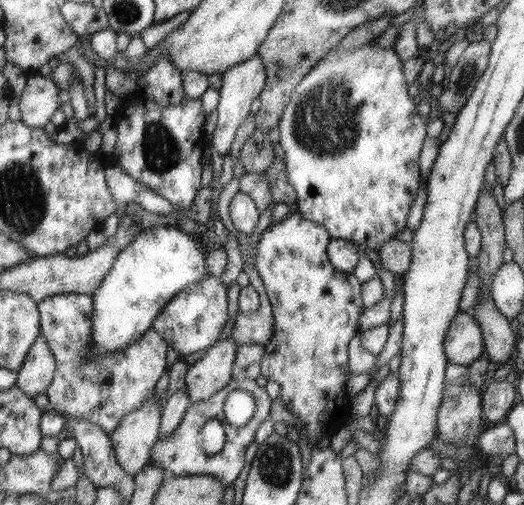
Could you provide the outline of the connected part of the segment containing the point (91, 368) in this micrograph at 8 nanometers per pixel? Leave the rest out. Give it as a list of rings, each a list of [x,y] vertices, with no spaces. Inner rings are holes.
[[[80,293],[48,297],[37,304],[41,334],[55,359],[53,380],[45,393],[55,412],[85,419],[112,437],[121,420],[154,393],[158,379],[166,371],[168,343],[152,329],[144,332],[135,345],[97,356],[93,352],[93,304],[91,296]]]

